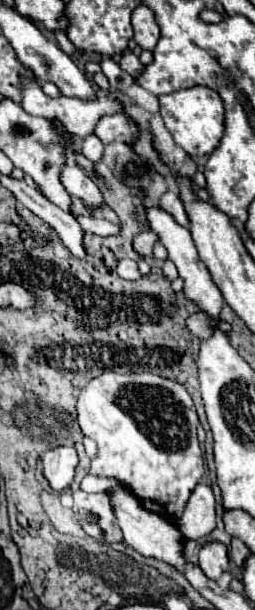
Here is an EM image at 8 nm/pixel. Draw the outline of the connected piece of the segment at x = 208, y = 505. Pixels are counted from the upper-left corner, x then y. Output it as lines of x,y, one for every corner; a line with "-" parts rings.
197,484
177,528
187,540
199,540
215,530
215,496
207,484

